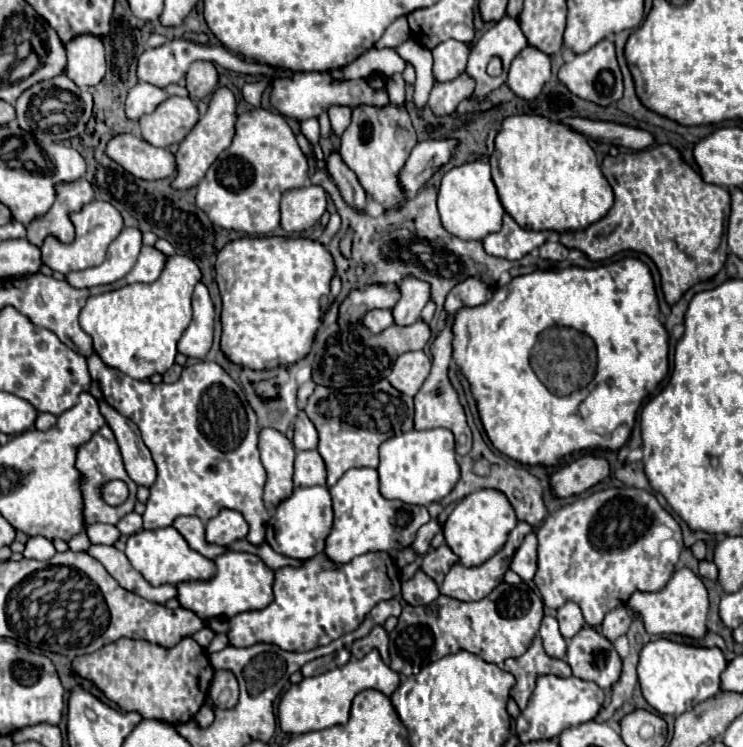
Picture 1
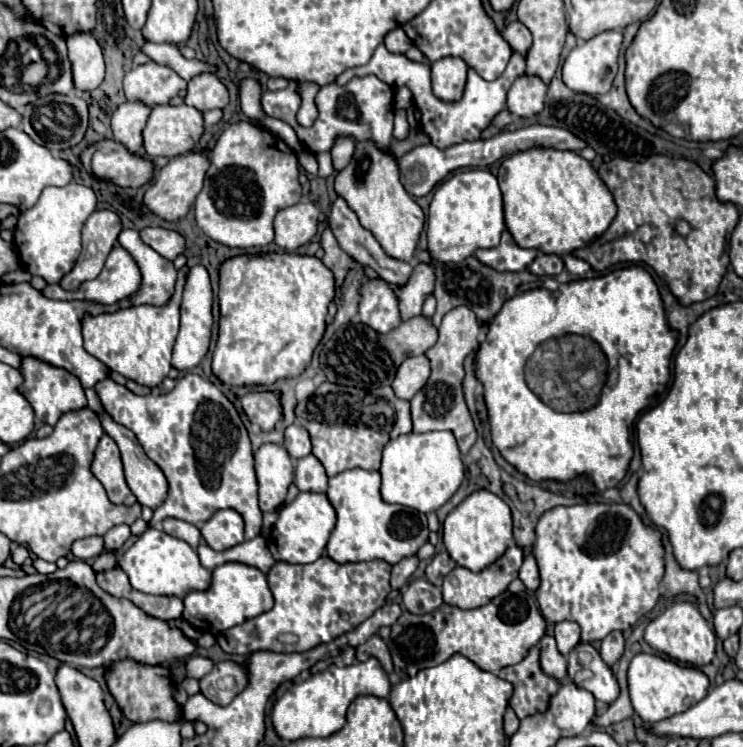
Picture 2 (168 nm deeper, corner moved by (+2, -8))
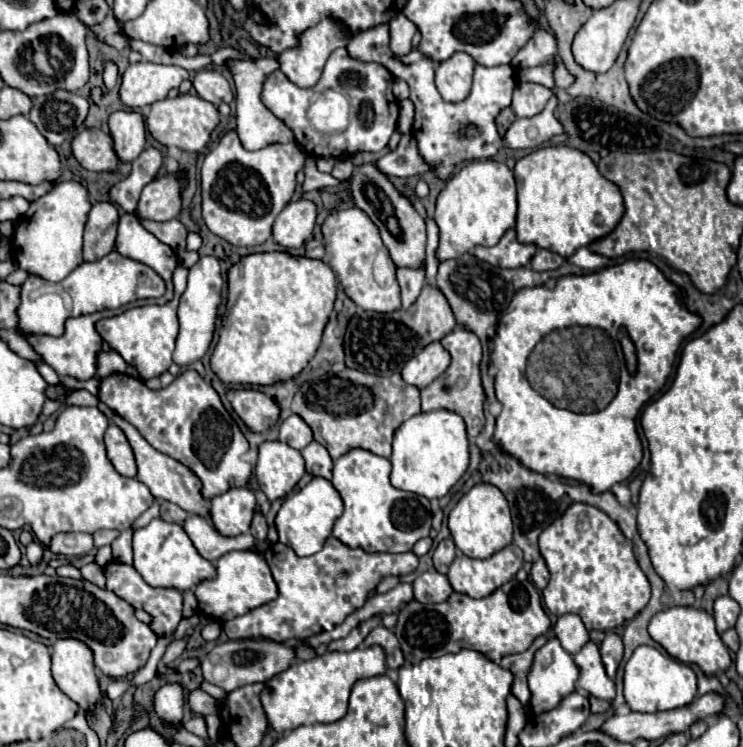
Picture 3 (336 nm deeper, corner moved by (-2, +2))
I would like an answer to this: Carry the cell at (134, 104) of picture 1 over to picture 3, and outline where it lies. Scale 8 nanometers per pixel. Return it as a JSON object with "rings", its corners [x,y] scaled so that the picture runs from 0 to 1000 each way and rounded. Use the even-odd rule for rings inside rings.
{"rings":[[[162,147],[148,155],[145,169],[156,212],[162,217],[178,217],[194,201],[194,158],[180,147]]]}

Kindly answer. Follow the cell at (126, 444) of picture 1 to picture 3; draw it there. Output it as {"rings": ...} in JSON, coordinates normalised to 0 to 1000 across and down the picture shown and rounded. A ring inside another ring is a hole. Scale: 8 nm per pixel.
{"rings":[[[153,557],[151,565],[167,576],[167,581],[170,581],[170,586],[172,586],[178,602],[180,602],[183,621],[186,621],[186,637],[183,637],[183,640],[186,640],[191,648],[197,648],[197,651],[202,653],[202,659],[205,659],[210,667],[234,672],[234,675],[240,675],[245,683],[250,683],[253,688],[266,688],[266,691],[275,691],[277,696],[283,696],[283,680],[280,680],[280,672],[275,669],[275,664],[269,661],[272,648],[269,648],[269,643],[264,640],[264,635],[258,635],[258,629],[256,629],[253,624],[242,621],[240,616],[234,616],[234,613],[229,613],[229,610],[223,610],[223,608],[207,602],[207,600],[191,586],[191,581],[188,581],[178,568],[172,568],[167,560]]]}

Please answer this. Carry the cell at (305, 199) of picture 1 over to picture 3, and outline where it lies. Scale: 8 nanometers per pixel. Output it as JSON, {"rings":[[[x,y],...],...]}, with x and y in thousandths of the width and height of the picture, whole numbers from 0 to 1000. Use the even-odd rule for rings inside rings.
{"rings":[[[396,268],[371,289],[366,321],[380,332],[404,332],[420,313],[425,297],[425,276],[417,268]]]}

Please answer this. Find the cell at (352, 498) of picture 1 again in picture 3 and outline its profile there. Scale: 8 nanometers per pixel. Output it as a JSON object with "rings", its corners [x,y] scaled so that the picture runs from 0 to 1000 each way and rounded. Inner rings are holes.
{"rings":[[[487,600],[468,602],[468,608],[458,610],[450,618],[447,648],[463,669],[463,688],[452,696],[447,715],[455,723],[460,723],[466,731],[487,734],[493,739],[552,739],[555,731],[565,720],[576,718],[579,696],[581,696],[579,669],[565,661],[555,661],[555,659],[544,659],[544,656],[530,653],[525,648],[525,616],[522,613],[514,613],[514,610],[501,608],[495,602],[487,602]]]}

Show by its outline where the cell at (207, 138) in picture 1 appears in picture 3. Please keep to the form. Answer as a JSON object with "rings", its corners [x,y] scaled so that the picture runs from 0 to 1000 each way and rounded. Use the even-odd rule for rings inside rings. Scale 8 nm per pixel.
{"rings":[[[223,233],[202,244],[188,262],[183,289],[191,295],[226,297],[242,286],[242,257],[250,246],[248,233]]]}

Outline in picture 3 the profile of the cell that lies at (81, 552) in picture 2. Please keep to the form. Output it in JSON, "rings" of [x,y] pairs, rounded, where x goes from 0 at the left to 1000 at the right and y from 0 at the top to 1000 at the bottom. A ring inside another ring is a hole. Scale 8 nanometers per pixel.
{"rings":[[[75,715],[75,720],[70,720],[70,726],[65,728],[65,736],[78,744],[113,744],[127,736],[127,723],[121,715]]]}

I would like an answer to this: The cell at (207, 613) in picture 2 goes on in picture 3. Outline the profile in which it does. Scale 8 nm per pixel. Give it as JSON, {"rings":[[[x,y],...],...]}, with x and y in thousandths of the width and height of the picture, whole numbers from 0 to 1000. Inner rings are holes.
{"rings":[[[307,739],[301,742],[293,755],[293,771],[285,776],[275,776],[264,784],[264,801],[266,801],[266,819],[280,822],[296,833],[312,830],[318,825],[326,825],[358,806],[366,806],[374,798],[371,779],[363,768],[363,760],[350,739]]]}

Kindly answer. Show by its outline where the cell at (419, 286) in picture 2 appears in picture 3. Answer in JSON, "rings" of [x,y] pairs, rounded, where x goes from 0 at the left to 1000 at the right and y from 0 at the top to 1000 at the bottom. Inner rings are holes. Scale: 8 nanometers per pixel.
{"rings":[[[643,214],[614,230],[590,262],[584,295],[592,305],[590,348],[616,345],[638,329],[665,329],[676,313],[694,300],[694,241],[692,230],[668,214]]]}

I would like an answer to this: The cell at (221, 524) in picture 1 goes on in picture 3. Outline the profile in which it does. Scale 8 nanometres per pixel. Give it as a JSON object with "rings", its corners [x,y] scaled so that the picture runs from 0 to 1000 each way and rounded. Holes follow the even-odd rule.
{"rings":[[[312,653],[285,672],[285,701],[299,718],[320,718],[336,710],[336,699],[345,680],[345,664],[336,653]]]}

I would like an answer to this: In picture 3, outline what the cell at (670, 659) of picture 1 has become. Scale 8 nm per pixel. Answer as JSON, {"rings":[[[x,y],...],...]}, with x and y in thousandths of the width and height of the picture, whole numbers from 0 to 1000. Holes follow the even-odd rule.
{"rings":[[[859,865],[840,894],[840,934],[848,950],[853,953],[891,953],[891,950],[907,950],[907,948],[926,945],[937,934],[937,902],[929,892],[913,886],[910,881],[899,876],[891,876],[880,865]]]}

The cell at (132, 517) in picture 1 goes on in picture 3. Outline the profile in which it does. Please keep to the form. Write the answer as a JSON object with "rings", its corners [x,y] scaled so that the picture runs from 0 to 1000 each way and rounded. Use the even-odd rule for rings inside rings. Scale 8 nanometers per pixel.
{"rings":[[[129,710],[129,715],[124,715],[127,731],[129,731],[129,734],[137,734],[137,731],[143,731],[143,728],[151,728],[151,723],[153,723],[159,715],[162,715],[159,710]]]}

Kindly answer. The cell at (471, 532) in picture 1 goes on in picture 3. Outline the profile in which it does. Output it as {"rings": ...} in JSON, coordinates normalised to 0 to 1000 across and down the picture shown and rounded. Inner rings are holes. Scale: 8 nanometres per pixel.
{"rings":[[[662,648],[635,651],[603,691],[603,707],[614,734],[630,747],[659,747],[689,726],[689,693],[678,661]]]}

